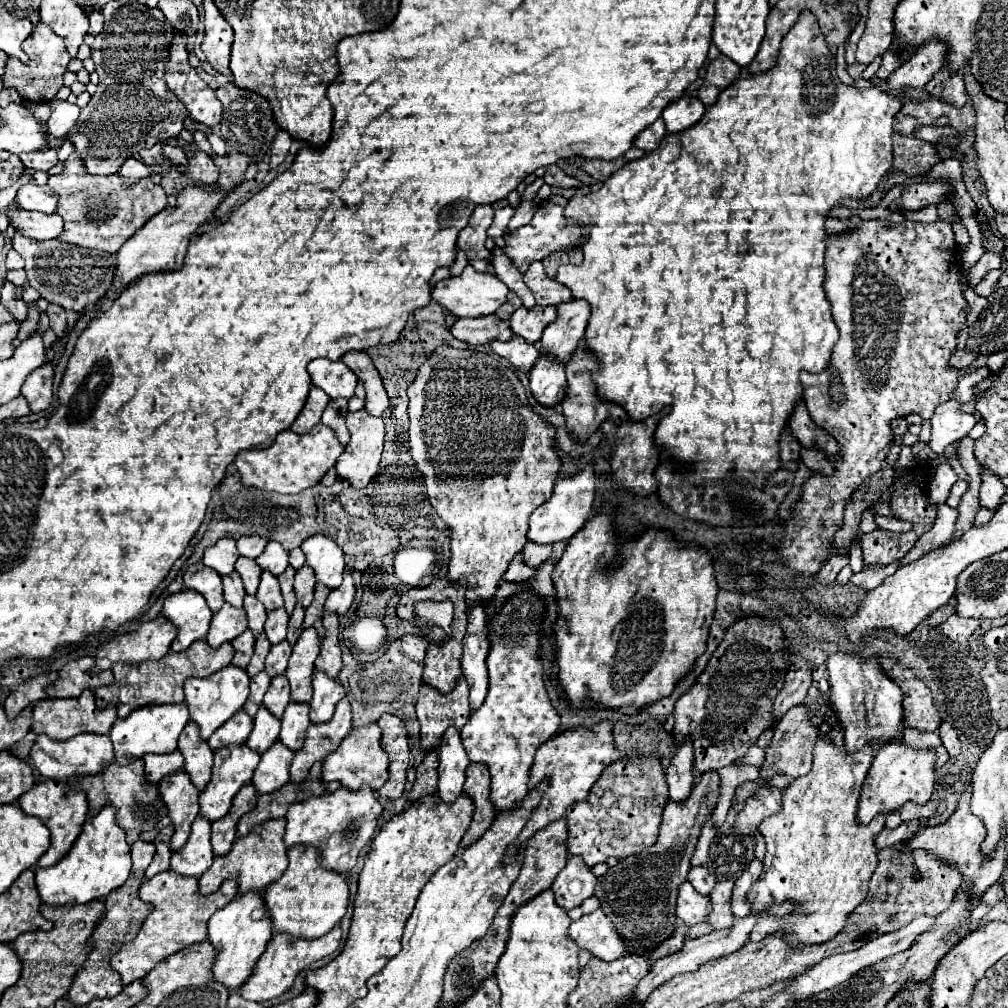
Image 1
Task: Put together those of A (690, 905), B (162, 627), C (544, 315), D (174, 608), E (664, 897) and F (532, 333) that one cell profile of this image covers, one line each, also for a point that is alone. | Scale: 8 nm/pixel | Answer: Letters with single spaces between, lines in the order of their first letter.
A
B
C F
D
E

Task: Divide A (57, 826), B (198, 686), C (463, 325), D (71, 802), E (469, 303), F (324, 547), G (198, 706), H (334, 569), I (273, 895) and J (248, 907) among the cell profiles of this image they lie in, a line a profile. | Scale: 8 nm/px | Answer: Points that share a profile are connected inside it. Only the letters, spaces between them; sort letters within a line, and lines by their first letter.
A D
B G
C
E
F H
I
J

